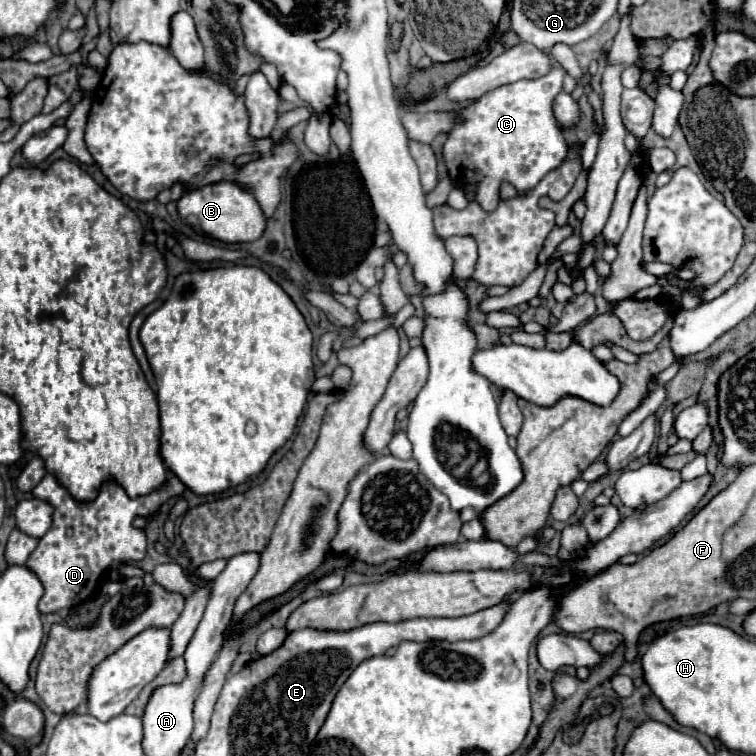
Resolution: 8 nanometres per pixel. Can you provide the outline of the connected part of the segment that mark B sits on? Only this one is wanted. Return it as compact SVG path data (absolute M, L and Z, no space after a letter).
M215 182L197 190L185 192L177 200L177 212L193 230L213 236L227 244L243 244L257 240L265 230L265 216L251 192L241 190L233 182Z

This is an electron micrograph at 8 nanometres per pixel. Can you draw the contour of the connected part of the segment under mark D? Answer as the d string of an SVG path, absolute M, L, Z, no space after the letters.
M45 474L43 480L33 488L33 498L45 500L53 506L53 524L49 532L39 538L37 548L27 560L27 568L41 580L45 594L41 596L37 608L41 614L51 614L61 608L75 608L87 602L99 584L99 578L105 570L113 568L117 562L143 560L147 538L143 530L133 528L135 516L149 516L163 502L181 494L185 486L169 474L169 480L163 488L131 500L121 486L115 482L103 484L97 500L81 504L75 502L67 490L57 482L53 474Z

